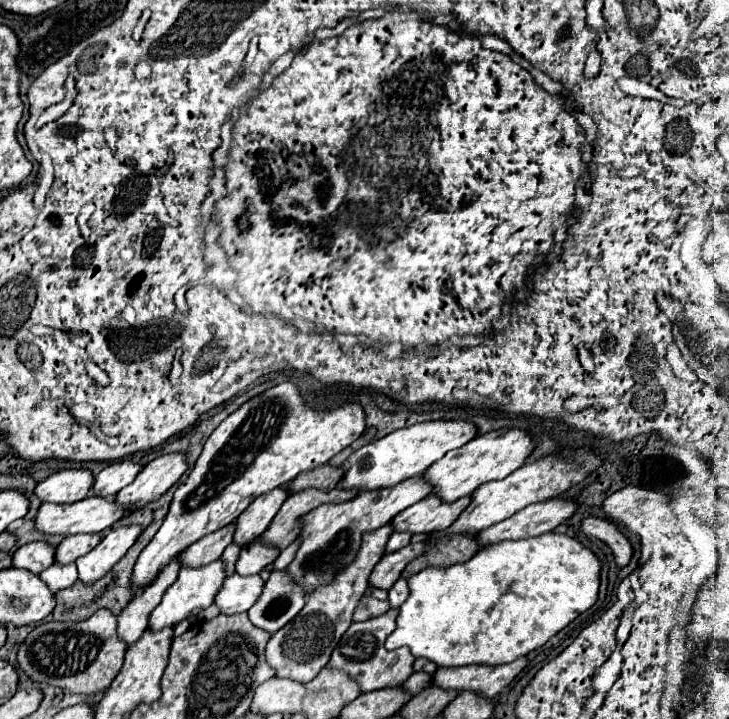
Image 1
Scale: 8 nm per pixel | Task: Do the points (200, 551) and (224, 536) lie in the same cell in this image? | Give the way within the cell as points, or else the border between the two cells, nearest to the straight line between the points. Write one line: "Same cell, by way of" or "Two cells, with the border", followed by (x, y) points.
Same cell, by way of (213, 539)

